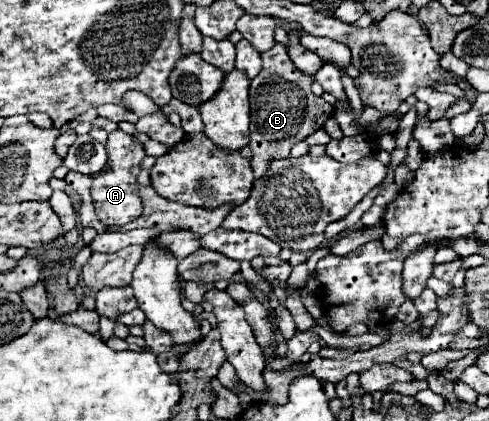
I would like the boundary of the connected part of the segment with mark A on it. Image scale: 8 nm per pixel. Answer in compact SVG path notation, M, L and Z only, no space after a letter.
M116 129L108 135L108 167L110 167L110 173L96 179L92 183L92 201L94 201L94 207L96 207L96 215L98 219L104 223L104 225L126 225L130 221L134 221L136 217L142 215L142 203L140 203L140 197L138 197L138 183L136 183L136 177L138 177L138 171L140 171L140 163L144 159L144 147L140 141L136 141L134 135L126 135L124 131Z

